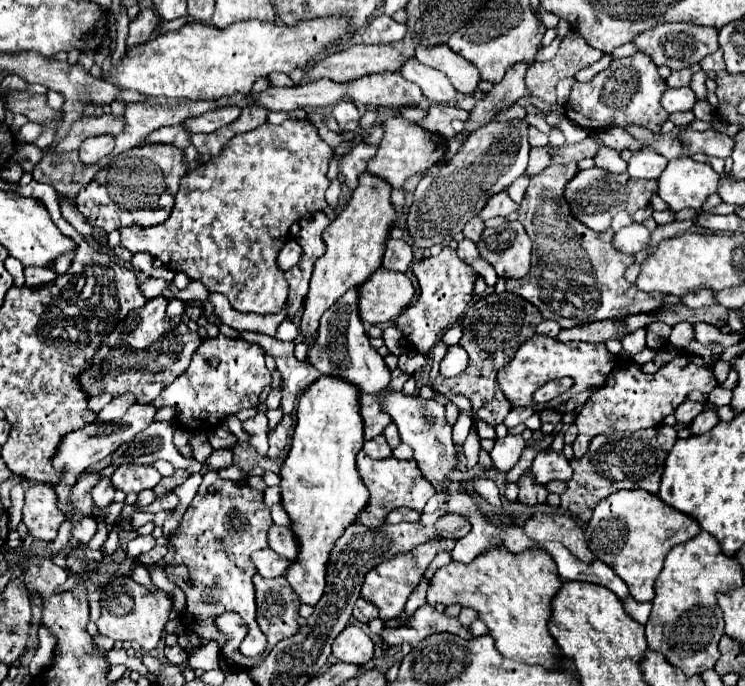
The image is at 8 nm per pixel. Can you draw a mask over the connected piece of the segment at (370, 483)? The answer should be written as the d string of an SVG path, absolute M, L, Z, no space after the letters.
M364 451L358 453L358 471L364 479L364 485L370 491L368 507L358 515L358 523L364 523L368 527L380 527L386 521L386 515L398 507L408 507L414 511L422 511L426 501L434 495L434 489L428 485L428 481L422 479L414 459L370 459Z

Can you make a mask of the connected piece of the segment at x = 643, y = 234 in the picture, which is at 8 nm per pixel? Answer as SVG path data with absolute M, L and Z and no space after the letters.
M632 223L614 235L614 247L628 255L636 255L638 251L648 249L648 245L650 245L650 231L642 223Z

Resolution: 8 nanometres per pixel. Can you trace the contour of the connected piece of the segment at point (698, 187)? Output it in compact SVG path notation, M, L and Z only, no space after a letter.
M690 157L672 159L658 179L658 195L670 211L700 209L702 203L716 193L720 175L706 163L696 163Z

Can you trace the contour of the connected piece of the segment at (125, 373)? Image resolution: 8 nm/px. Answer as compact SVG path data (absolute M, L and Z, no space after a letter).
M158 295L146 301L136 323L122 321L114 329L114 333L106 337L94 357L94 365L84 371L80 379L88 395L106 391L118 397L132 391L138 397L138 403L150 403L160 395L164 385L170 385L176 375L188 369L192 353L198 349L202 339L198 337L198 333L190 331L186 323L172 323L166 317L168 303L170 299L166 295Z

